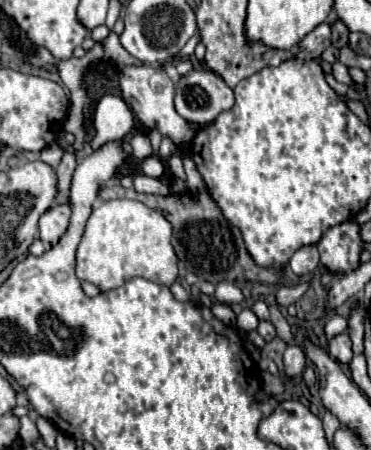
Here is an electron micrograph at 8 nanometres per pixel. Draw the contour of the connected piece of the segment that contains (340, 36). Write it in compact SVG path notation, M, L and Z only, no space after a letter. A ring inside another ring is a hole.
M336 21L334 25L332 25L332 45L334 47L344 47L346 43L348 43L348 35L350 35L350 31L344 27L344 23L340 23L340 21Z

